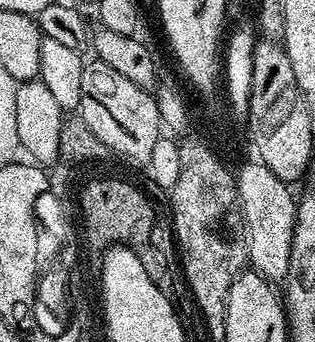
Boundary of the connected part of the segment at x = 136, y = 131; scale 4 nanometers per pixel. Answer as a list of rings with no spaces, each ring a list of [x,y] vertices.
[[[100,61],[86,62],[83,69],[79,116],[91,132],[95,133],[95,137],[109,147],[110,152],[117,154],[118,151],[119,154],[126,155],[129,159],[147,161],[151,157],[151,149],[155,149],[155,141],[163,138],[163,126],[154,96],[146,88],[135,85],[135,81],[127,81],[123,73],[115,73],[111,65]]]

